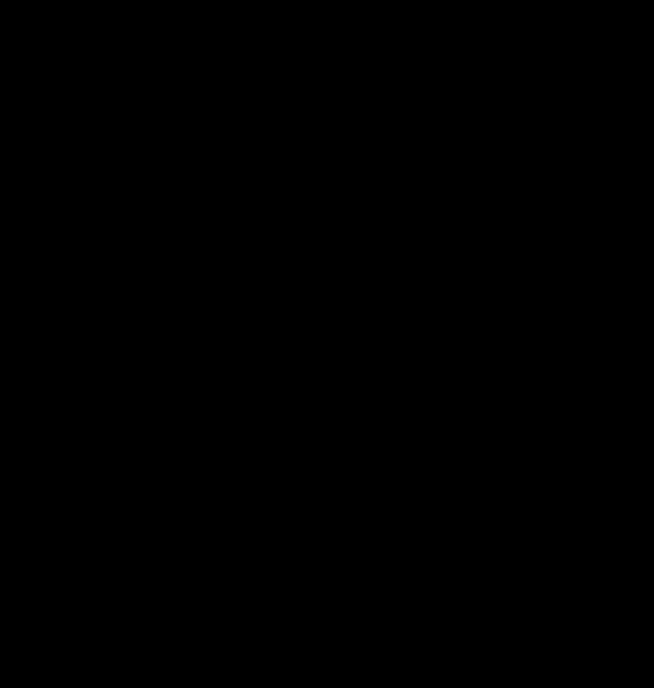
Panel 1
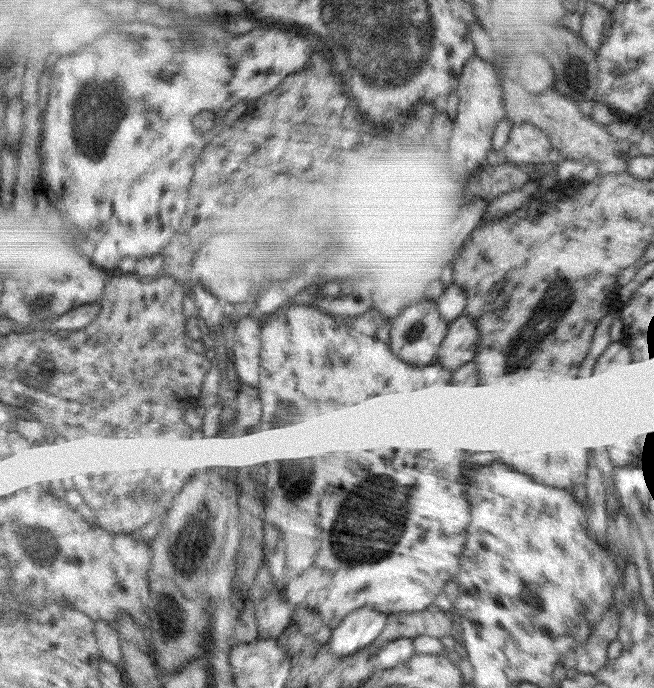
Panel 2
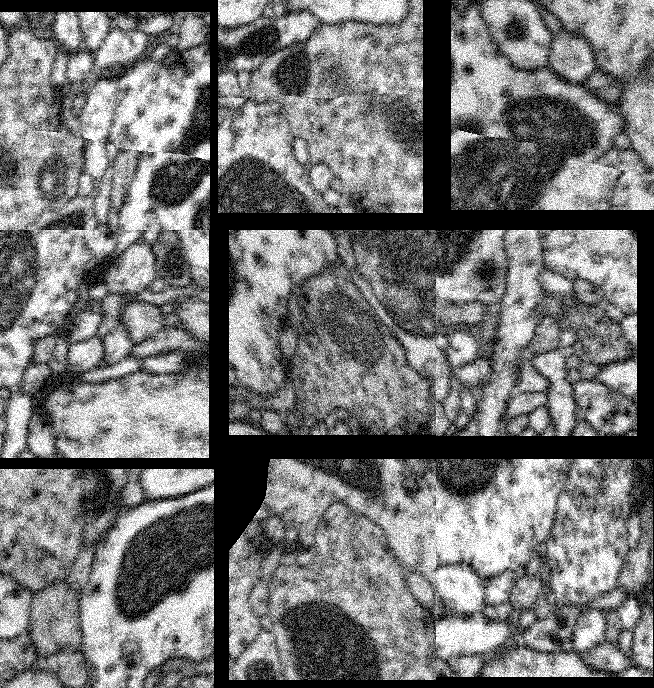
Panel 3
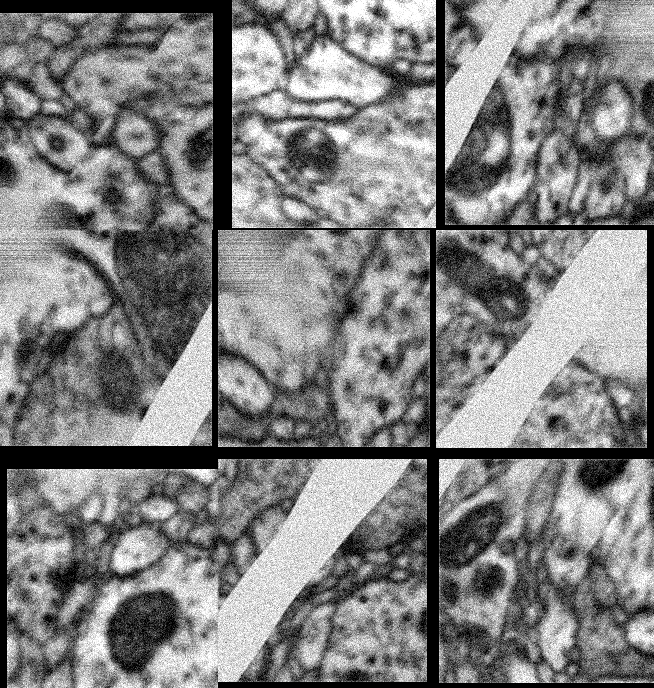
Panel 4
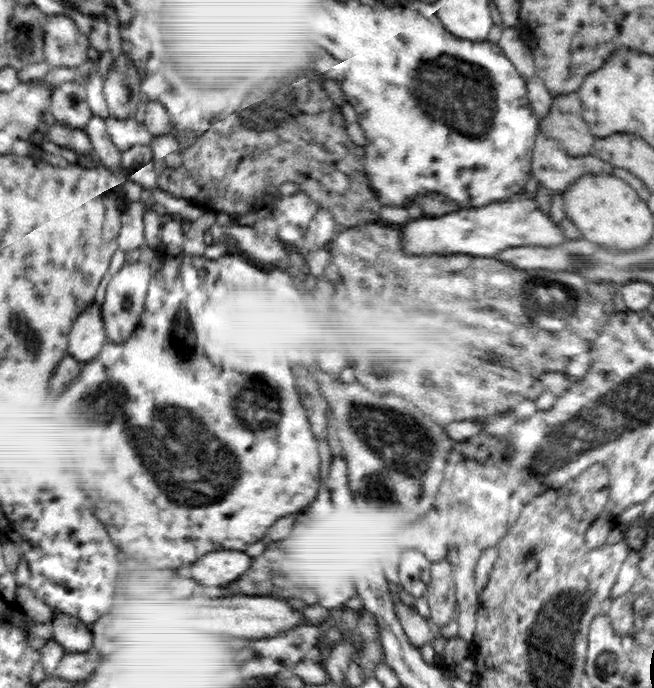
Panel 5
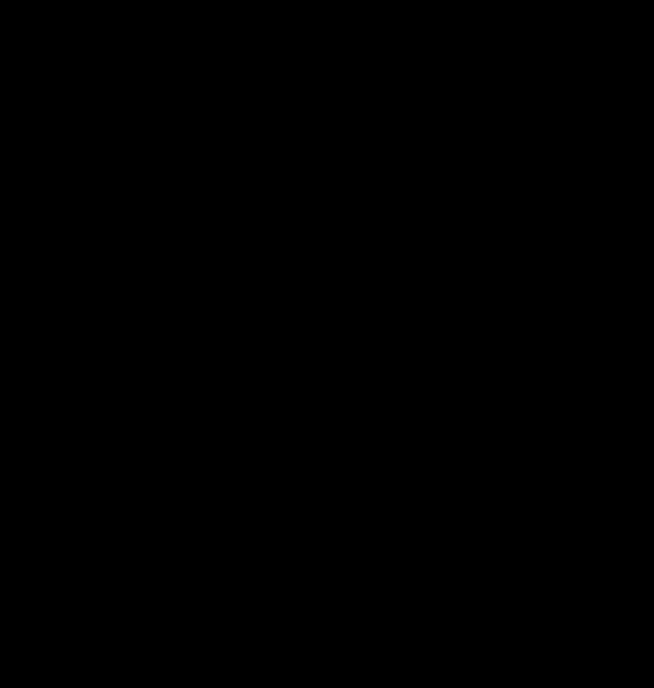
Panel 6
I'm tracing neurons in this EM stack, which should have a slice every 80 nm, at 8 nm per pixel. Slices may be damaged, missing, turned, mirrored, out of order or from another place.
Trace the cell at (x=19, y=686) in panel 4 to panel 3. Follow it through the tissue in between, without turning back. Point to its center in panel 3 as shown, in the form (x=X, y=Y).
(x=54, y=624)

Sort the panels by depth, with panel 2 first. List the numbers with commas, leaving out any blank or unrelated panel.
2, 4, 5, 3

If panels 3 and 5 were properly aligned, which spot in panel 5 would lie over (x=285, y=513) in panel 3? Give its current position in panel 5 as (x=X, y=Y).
(x=649, y=484)

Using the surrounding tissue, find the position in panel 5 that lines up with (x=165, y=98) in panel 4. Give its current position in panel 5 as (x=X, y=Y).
(x=71, y=289)

